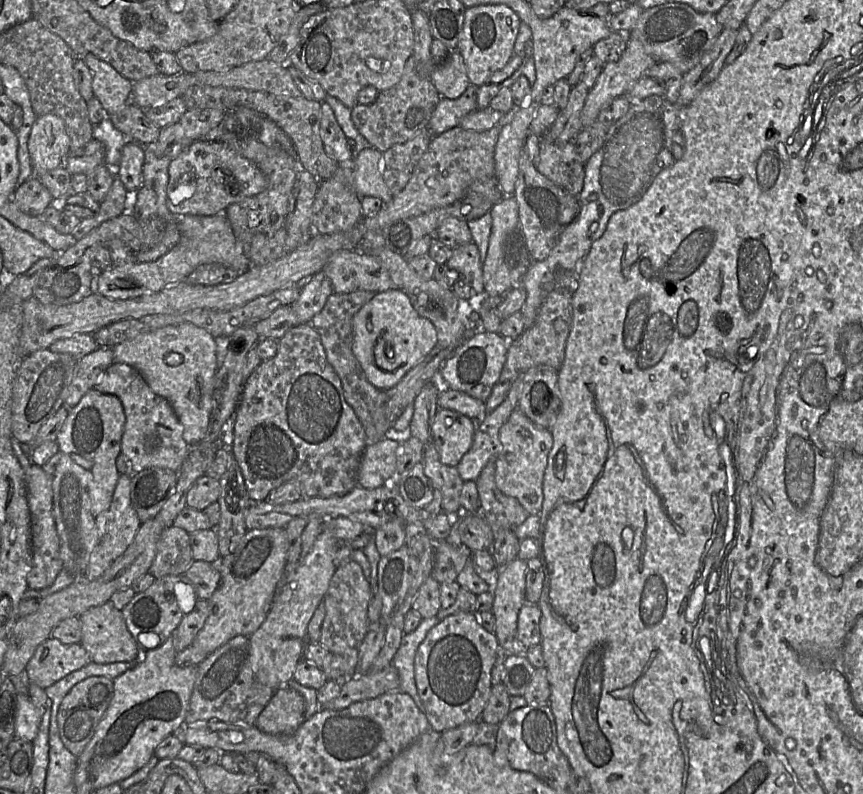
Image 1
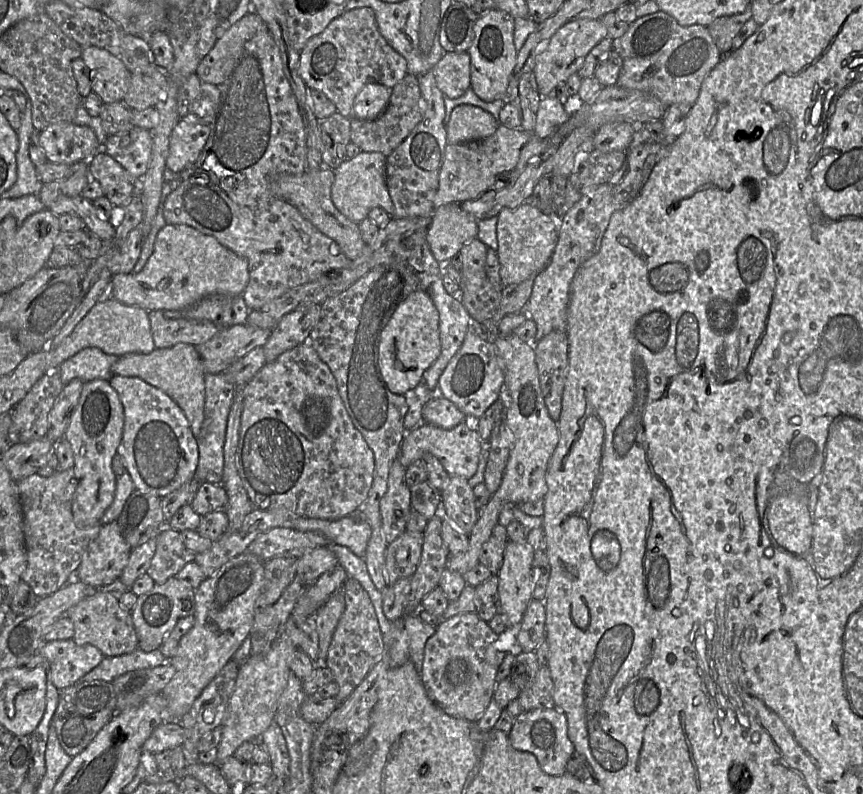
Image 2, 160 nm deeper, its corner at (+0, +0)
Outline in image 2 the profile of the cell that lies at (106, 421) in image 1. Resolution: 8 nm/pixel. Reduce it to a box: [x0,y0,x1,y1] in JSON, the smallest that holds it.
[63,379,124,528]

